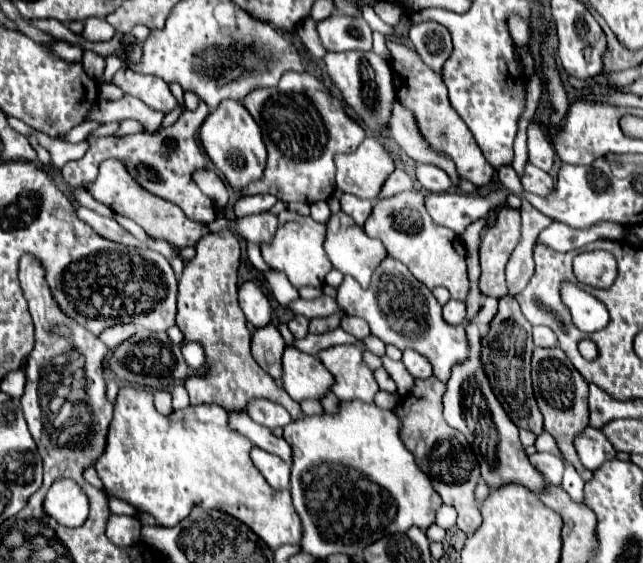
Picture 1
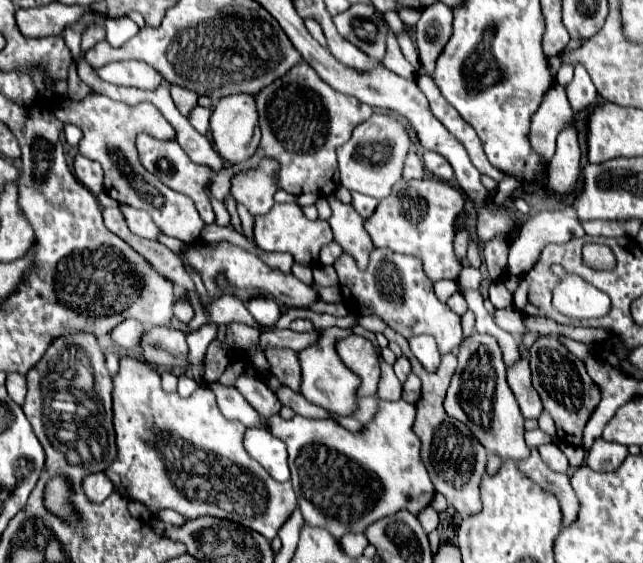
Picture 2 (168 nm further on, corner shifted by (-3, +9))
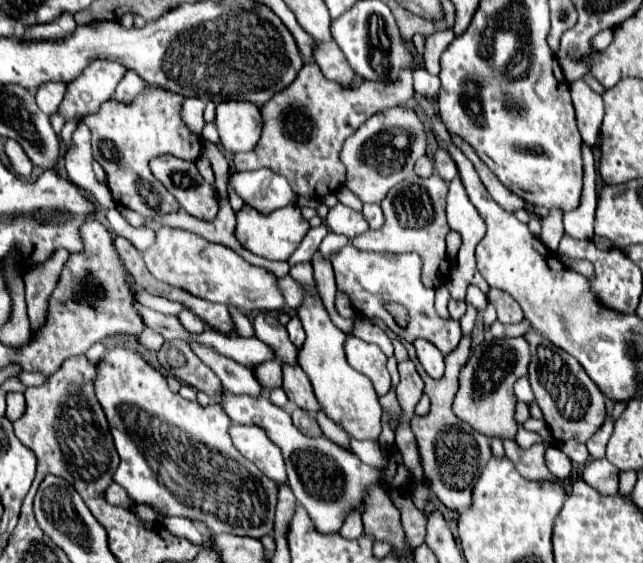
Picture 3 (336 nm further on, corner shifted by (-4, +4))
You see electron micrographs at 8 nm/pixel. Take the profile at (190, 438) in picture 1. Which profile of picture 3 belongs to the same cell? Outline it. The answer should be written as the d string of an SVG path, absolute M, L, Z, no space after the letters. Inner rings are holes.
M114 348L114 350L108 350L104 360L98 364L98 378L96 378L96 396L106 412L106 418L108 418L108 424L110 424L110 432L114 436L114 444L116 444L116 450L120 454L120 466L114 474L114 482L120 484L128 496L136 502L136 504L148 504L156 510L158 514L158 520L164 520L168 516L182 516L182 518L188 518L192 522L202 522L208 526L208 530L212 534L220 534L220 532L230 532L230 534L238 534L238 536L250 536L250 538L262 538L266 534L272 534L274 532L274 512L276 512L276 502L278 502L278 484L274 480L270 480L268 476L264 476L250 460L246 460L232 444L232 438L230 438L230 418L228 414L224 414L222 406L218 402L210 402L208 406L200 406L198 402L190 402L190 400L184 400L180 394L174 394L170 392L168 384L166 384L166 378L154 370L148 362L142 360L142 356L138 356L136 352L132 350L126 350L126 348Z

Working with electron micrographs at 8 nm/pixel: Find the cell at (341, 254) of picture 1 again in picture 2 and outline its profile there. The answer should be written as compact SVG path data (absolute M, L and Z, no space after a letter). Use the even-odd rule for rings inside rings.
M329 195L327 201L333 211L329 225L333 229L335 241L343 247L345 253L351 253L355 257L361 269L365 269L373 245L367 231L363 229L363 217L353 209L353 205L341 203L335 195Z

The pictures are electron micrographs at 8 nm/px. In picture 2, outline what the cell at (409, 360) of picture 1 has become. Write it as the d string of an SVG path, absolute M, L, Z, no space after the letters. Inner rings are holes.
M417 335L417 337L411 337L409 339L409 345L411 345L411 351L413 355L421 361L421 365L433 373L439 363L441 363L441 355L437 351L437 343L433 341L433 337L429 335Z

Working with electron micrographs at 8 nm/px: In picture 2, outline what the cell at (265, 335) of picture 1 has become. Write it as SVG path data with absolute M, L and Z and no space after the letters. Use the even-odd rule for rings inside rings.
M265 349L265 357L271 365L271 373L281 381L281 385L299 393L301 365L297 361L297 353L291 349Z

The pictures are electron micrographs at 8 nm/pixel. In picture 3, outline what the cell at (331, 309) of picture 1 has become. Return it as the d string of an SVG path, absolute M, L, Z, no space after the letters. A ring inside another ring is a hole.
M156 228L156 244L144 252L144 262L154 278L188 290L198 298L220 302L240 310L280 310L286 306L278 276L266 268L248 264L224 244L208 242L182 228Z

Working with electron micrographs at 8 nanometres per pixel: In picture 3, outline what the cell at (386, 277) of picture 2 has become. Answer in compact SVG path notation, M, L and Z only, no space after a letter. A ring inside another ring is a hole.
M346 244L338 254L330 258L334 272L336 272L336 286L340 292L344 292L354 310L366 318L378 316L382 318L390 330L406 338L408 342L414 342L416 338L430 340L442 354L450 354L460 338L460 322L452 318L440 318L438 312L434 310L434 290L426 288L422 284L422 258L414 252L410 254L380 254L380 252L362 252L354 248L352 244ZM388 302L404 304L408 310L408 324L402 328L394 316L386 310Z

